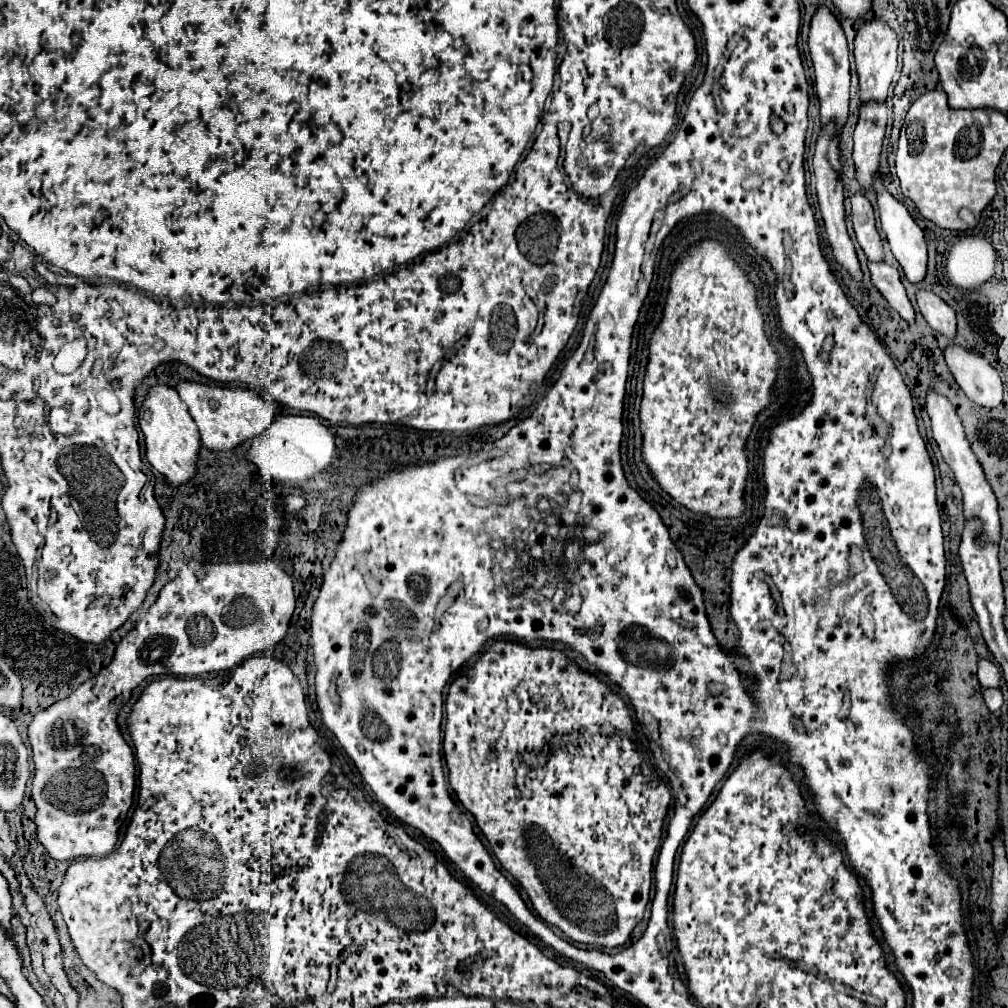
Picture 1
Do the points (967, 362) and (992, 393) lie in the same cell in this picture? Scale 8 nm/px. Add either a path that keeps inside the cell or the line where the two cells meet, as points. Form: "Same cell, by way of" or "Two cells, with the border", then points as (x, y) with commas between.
Same cell, by way of (982, 375)

